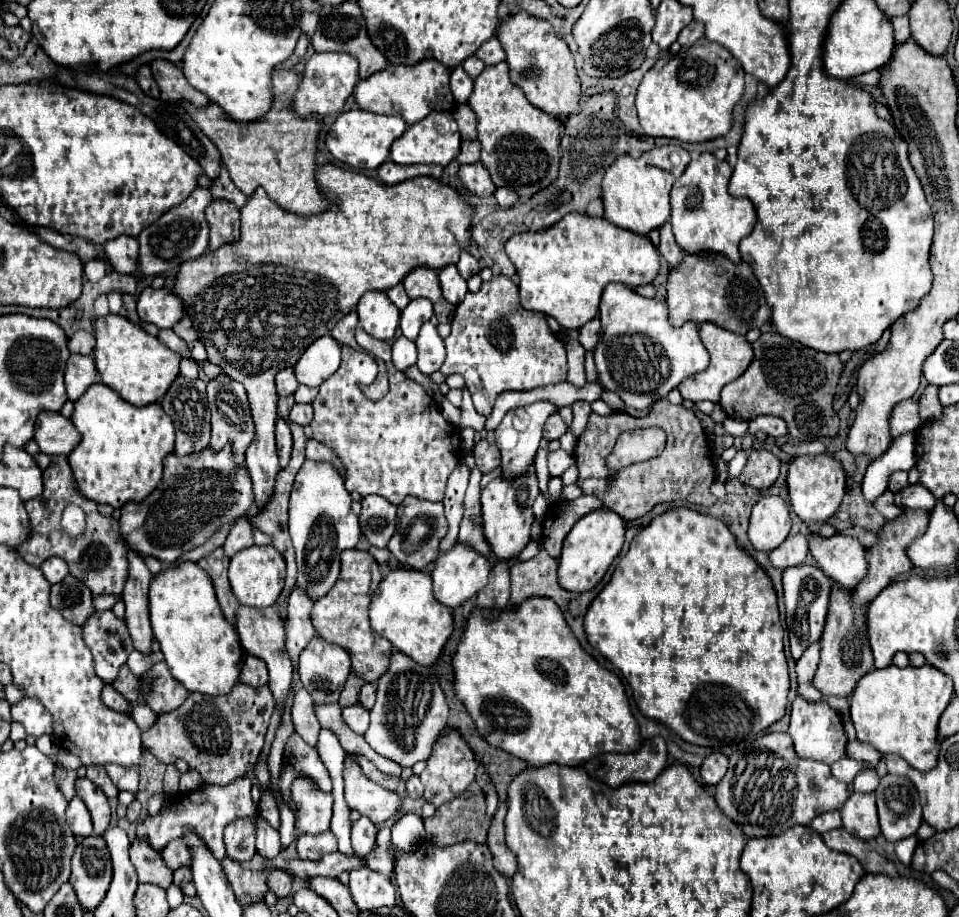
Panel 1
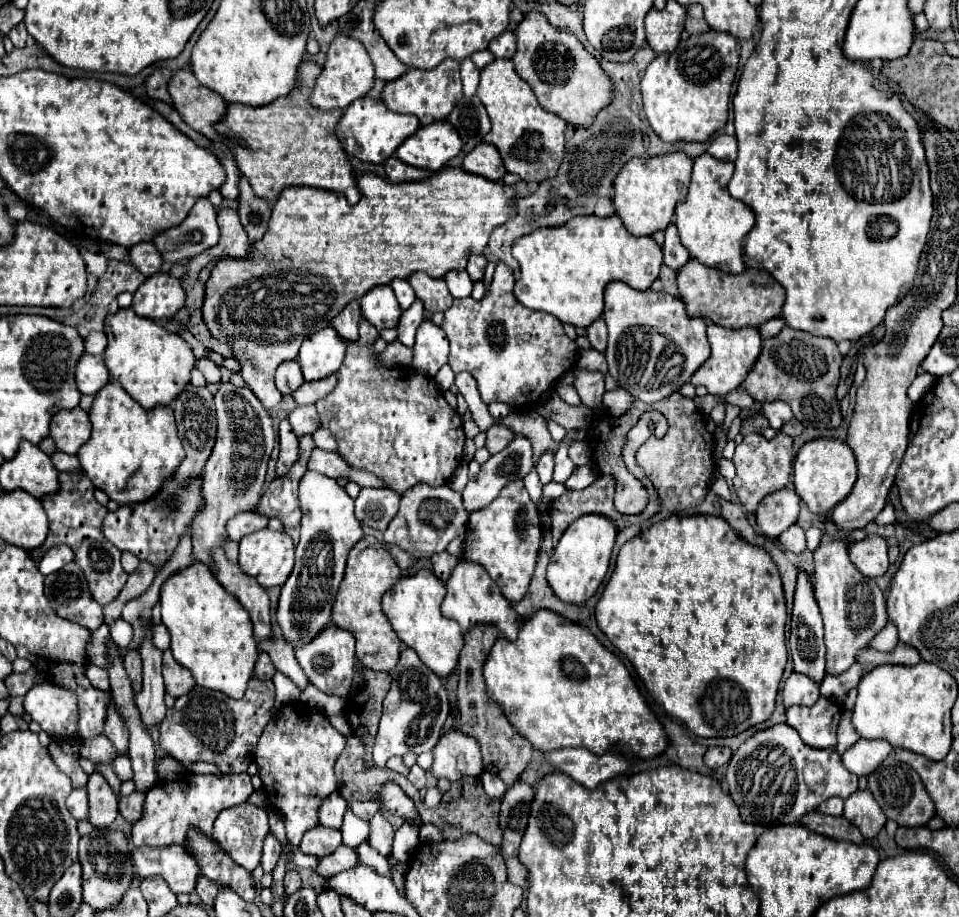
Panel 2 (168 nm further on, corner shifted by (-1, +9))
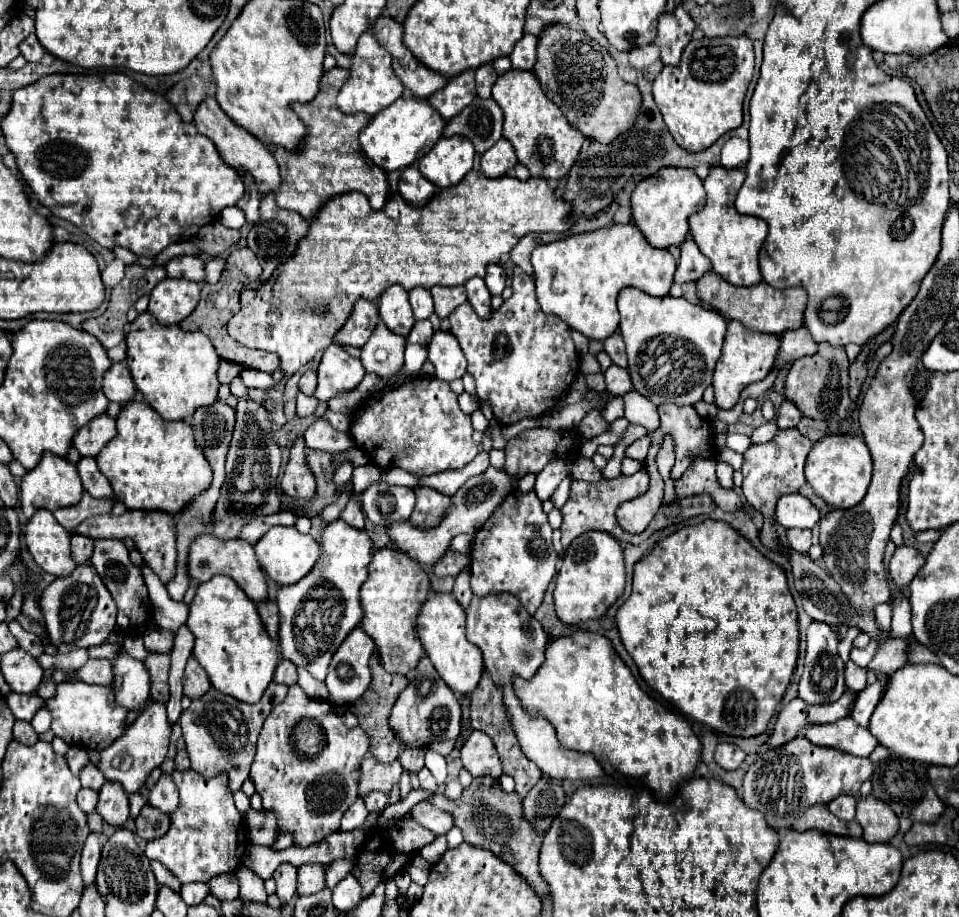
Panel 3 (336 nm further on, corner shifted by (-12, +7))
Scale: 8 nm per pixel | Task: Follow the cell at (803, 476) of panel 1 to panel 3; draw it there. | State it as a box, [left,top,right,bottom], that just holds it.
[806,435,872,509]

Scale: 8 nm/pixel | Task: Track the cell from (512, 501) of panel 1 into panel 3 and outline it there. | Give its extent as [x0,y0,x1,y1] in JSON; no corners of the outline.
[470,491,558,615]

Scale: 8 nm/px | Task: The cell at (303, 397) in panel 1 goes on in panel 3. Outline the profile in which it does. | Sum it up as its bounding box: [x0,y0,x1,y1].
[296,393,318,419]

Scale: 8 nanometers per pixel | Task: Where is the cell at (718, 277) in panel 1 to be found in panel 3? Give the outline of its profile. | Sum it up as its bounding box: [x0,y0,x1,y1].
[696,271,806,335]

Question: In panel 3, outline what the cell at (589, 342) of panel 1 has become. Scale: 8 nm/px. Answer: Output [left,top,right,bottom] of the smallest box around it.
[604,331,626,369]

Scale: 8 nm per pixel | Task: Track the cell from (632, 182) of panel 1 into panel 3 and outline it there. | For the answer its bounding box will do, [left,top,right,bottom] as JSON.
[632,167,704,249]

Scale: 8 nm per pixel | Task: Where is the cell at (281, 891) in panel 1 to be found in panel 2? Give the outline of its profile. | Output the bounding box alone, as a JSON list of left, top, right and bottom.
[285,871,301,895]

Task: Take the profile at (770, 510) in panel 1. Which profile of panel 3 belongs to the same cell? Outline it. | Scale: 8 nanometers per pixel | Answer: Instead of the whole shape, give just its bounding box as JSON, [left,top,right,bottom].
[776,493,820,529]

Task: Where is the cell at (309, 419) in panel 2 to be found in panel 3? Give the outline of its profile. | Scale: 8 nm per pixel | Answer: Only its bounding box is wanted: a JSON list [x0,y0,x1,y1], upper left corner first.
[304,419,356,453]

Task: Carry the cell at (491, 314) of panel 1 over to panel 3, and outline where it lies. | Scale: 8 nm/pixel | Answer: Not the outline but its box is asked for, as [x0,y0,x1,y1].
[448,267,578,425]

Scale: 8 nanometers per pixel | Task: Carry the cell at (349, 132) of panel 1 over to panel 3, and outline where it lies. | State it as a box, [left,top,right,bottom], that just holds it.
[360,99,446,171]

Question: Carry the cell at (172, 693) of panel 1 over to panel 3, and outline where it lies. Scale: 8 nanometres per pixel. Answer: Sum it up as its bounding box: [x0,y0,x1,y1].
[182,657,212,699]

